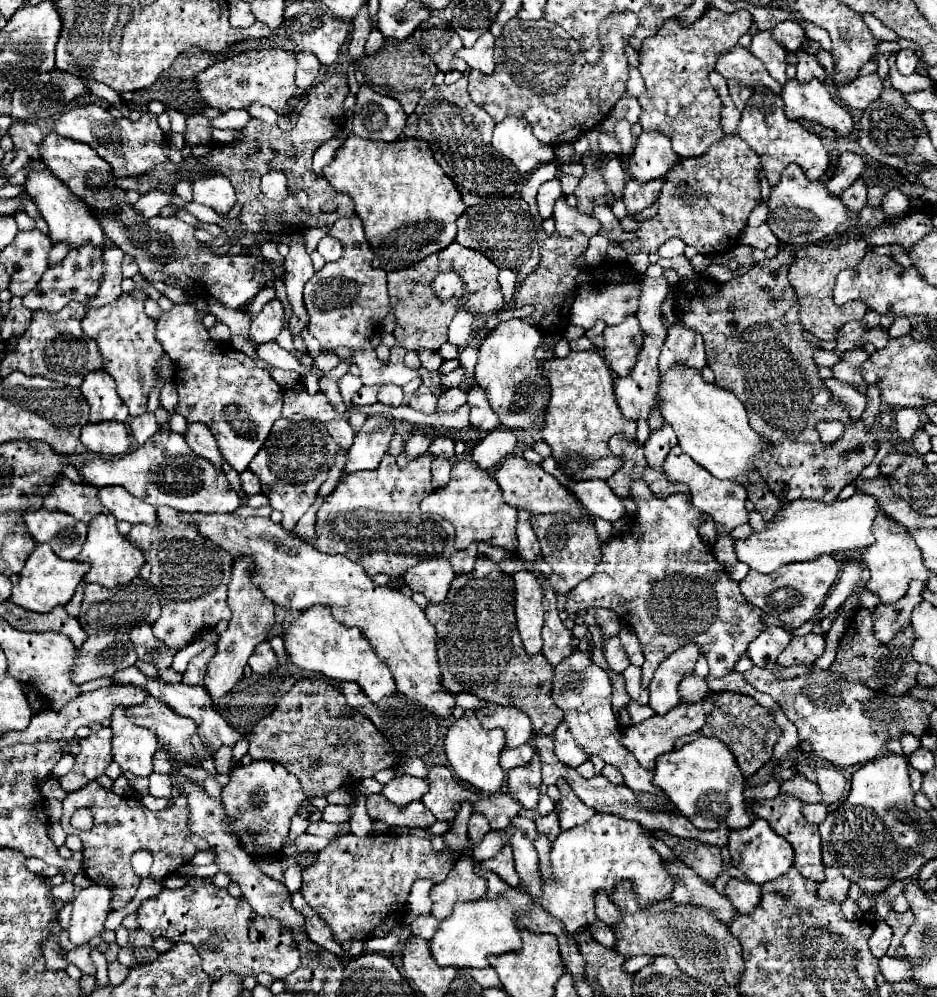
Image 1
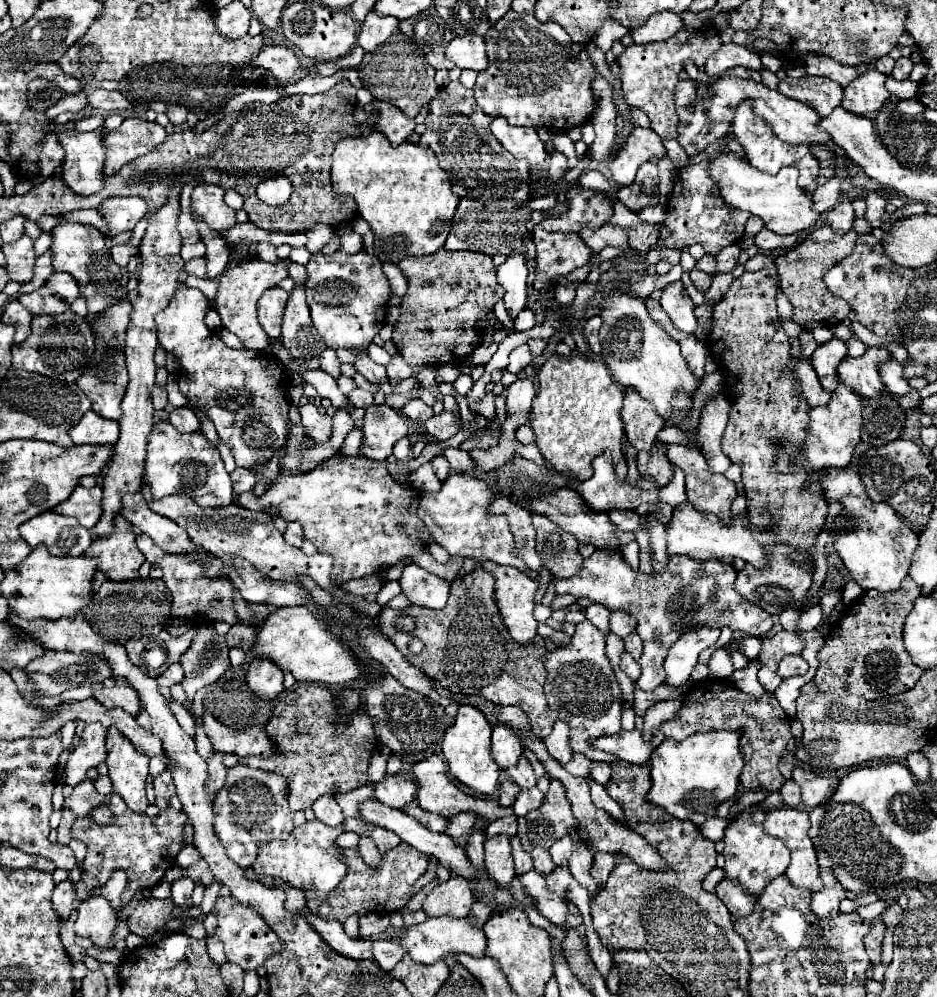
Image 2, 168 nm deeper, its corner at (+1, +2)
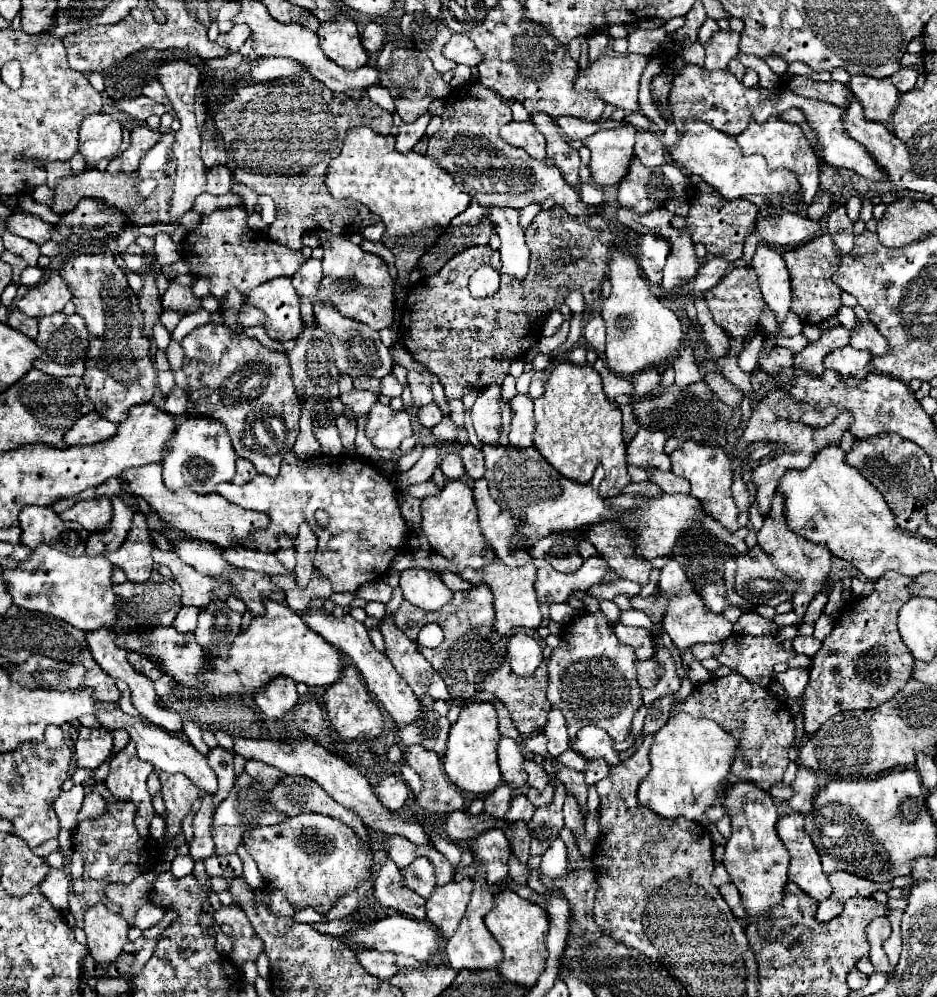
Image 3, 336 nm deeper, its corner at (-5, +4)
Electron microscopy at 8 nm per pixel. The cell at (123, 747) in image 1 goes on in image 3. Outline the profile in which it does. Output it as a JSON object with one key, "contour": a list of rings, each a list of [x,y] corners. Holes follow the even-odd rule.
{"contour":[[[129,741],[109,763],[109,775],[105,779],[107,789],[117,801],[131,801],[137,809],[135,827],[141,837],[149,835],[149,825],[153,819],[151,795],[147,791],[147,777],[153,765],[137,759],[135,743]]]}

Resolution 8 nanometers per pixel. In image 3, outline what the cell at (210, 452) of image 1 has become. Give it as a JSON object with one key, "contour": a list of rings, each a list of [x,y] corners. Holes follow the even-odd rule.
{"contour":[[[173,387],[173,391],[165,397],[165,405],[163,409],[175,417],[183,417],[183,411],[185,411],[185,405],[187,405],[187,393],[181,389],[181,387]]]}

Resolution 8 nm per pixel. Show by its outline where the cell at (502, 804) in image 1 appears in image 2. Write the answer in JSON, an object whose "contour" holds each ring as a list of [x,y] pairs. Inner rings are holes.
{"contour":[[[431,755],[429,759],[423,759],[415,765],[415,779],[417,779],[417,785],[419,785],[419,791],[417,791],[417,803],[419,807],[423,807],[425,811],[433,811],[445,819],[449,819],[451,815],[457,815],[457,813],[475,813],[479,819],[485,819],[485,821],[497,821],[501,817],[507,817],[513,813],[511,807],[503,807],[499,805],[499,801],[493,801],[493,799],[479,799],[479,797],[473,797],[473,795],[467,795],[463,793],[451,779],[449,779],[449,773],[447,773],[447,763],[439,757],[439,755]]]}

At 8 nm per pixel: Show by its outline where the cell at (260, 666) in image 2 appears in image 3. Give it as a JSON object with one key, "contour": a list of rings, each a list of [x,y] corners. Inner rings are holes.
{"contour":[[[273,679],[269,687],[265,687],[263,693],[255,695],[257,707],[269,717],[269,719],[281,719],[287,711],[291,711],[299,701],[299,693],[295,689],[293,679]]]}

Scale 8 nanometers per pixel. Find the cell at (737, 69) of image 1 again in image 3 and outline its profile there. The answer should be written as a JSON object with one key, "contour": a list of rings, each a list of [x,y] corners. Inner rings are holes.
{"contour":[[[715,31],[705,43],[705,69],[727,69],[727,63],[739,53],[739,33]]]}

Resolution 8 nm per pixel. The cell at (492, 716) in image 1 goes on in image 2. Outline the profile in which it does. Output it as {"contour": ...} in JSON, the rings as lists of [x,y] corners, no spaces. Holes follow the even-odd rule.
{"contour":[[[505,723],[495,725],[493,727],[493,747],[491,747],[491,755],[497,761],[497,765],[501,769],[505,769],[507,765],[515,765],[515,761],[521,757],[523,747],[519,737],[511,731],[511,727],[507,727]]]}

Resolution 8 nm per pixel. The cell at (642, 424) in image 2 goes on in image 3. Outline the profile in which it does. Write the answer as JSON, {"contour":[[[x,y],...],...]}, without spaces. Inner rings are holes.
{"contour":[[[657,427],[639,429],[635,439],[627,445],[627,465],[641,467],[641,469],[653,467],[653,469],[669,471],[671,461],[663,453],[665,441],[667,441],[665,431],[657,431]]]}

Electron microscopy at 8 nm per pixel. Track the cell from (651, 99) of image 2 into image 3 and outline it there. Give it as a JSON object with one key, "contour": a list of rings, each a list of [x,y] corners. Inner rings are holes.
{"contour":[[[599,55],[597,61],[589,61],[587,69],[579,69],[575,89],[577,91],[597,91],[597,97],[617,109],[625,111],[637,111],[639,101],[639,77],[647,65],[649,57],[645,55],[627,55],[627,57],[609,57],[609,55]]]}

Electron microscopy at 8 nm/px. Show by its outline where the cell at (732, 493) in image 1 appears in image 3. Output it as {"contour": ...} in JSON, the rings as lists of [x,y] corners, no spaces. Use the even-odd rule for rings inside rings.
{"contour":[[[683,443],[681,449],[671,453],[671,471],[675,475],[685,477],[691,483],[691,497],[695,497],[703,511],[717,519],[727,531],[737,531],[739,523],[739,509],[733,501],[731,495],[731,483],[733,483],[733,469],[731,469],[731,461],[729,457],[719,451],[719,447],[707,447],[707,445],[699,445],[699,443]]]}

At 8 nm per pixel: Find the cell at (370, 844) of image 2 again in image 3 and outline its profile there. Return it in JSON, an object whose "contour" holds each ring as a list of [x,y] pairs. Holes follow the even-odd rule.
{"contour":[[[389,857],[379,859],[373,883],[373,895],[385,907],[391,907],[413,919],[425,919],[425,899],[403,885],[403,875]]]}

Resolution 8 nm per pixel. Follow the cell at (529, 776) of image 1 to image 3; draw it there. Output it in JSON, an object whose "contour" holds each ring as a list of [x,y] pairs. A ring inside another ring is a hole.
{"contour":[[[501,785],[501,787],[497,787],[493,793],[489,793],[489,797],[485,799],[485,807],[483,807],[483,809],[485,809],[485,813],[501,819],[503,811],[509,809],[511,799],[513,799],[511,789],[509,789],[507,785]]]}

